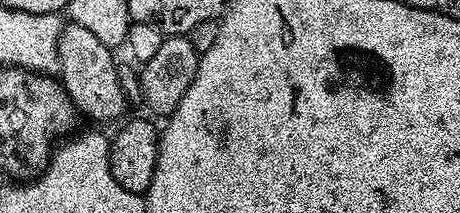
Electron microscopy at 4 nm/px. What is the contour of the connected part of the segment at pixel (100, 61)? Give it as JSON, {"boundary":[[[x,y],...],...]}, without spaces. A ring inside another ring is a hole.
{"boundary":[[[72,23],[62,28],[57,40],[56,68],[61,69],[59,80],[78,112],[84,116],[86,113],[93,121],[120,122],[126,116],[124,113],[127,94],[121,86],[122,74],[117,73],[116,67],[113,66],[113,53],[114,50],[99,43],[99,39],[91,35],[87,27],[79,27]]]}

